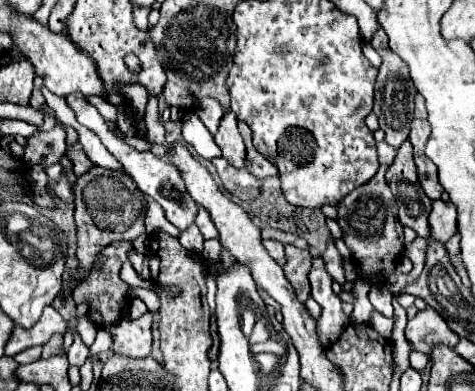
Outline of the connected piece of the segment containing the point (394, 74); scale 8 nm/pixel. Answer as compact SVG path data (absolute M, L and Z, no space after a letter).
M379 29L375 33L375 37L371 39L371 47L381 55L383 65L379 69L379 77L377 77L377 85L375 85L375 115L379 119L379 127L385 131L385 141L389 145L393 145L395 149L401 147L401 143L409 137L409 123L413 119L413 97L417 93L417 89L413 87L409 73L407 73L407 65L389 49L389 39L385 35L383 29Z

